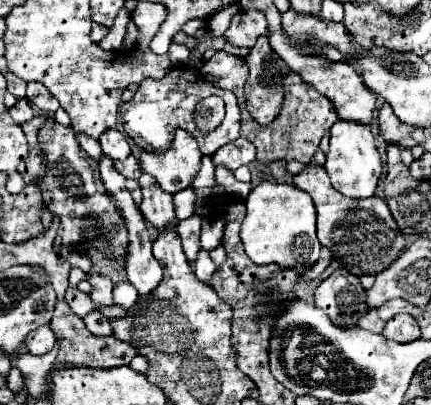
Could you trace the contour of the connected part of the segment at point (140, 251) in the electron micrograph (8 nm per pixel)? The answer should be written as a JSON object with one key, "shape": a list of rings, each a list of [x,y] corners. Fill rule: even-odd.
{"shape":[[[103,157],[101,163],[99,163],[99,169],[101,169],[101,181],[105,185],[105,191],[111,195],[115,207],[119,209],[123,221],[125,221],[125,227],[127,227],[127,233],[129,233],[129,245],[127,245],[127,279],[129,283],[137,289],[139,295],[147,295],[151,293],[163,279],[163,267],[159,265],[159,261],[153,257],[151,253],[151,235],[149,235],[149,229],[147,229],[147,223],[145,223],[145,217],[141,215],[139,207],[135,205],[131,193],[127,191],[125,187],[125,177],[121,177],[115,167],[113,167],[113,161],[109,157]]]}

